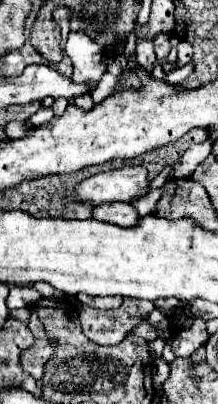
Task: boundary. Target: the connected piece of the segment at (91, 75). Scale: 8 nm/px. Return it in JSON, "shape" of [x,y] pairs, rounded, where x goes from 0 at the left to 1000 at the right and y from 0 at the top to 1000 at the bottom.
{"shape":[[[317,82],[298,131],[326,141],[344,161],[344,205],[408,205],[427,215],[491,176],[472,121],[445,106],[417,106],[390,82]]]}

